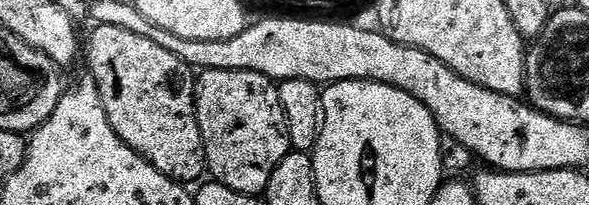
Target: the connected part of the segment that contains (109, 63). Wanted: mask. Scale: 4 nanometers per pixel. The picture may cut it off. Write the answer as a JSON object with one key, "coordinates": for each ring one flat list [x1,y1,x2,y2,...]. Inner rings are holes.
{"coordinates":[[97,25,93,29,90,41,84,44,84,60,89,75,94,77,96,90,100,90,100,102,104,106,104,114,108,114,108,122,118,137,136,154,140,154,160,174,170,180,176,180,183,186,190,186,193,180,201,181,206,167,206,151,202,145,202,135,198,125,198,115,194,109,194,89,196,76,190,67,176,54,168,54,148,38,140,38,128,30,120,30,120,26]]}

